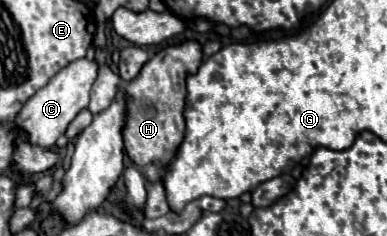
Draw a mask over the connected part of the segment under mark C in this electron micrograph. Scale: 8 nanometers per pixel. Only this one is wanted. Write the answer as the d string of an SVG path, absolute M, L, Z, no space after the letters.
M76 59L70 65L66 65L62 71L58 71L46 87L42 87L32 99L26 101L20 115L16 117L16 125L20 125L28 135L30 141L42 147L54 147L56 139L66 131L70 121L88 107L90 99L90 87L98 77L98 63L94 59Z

